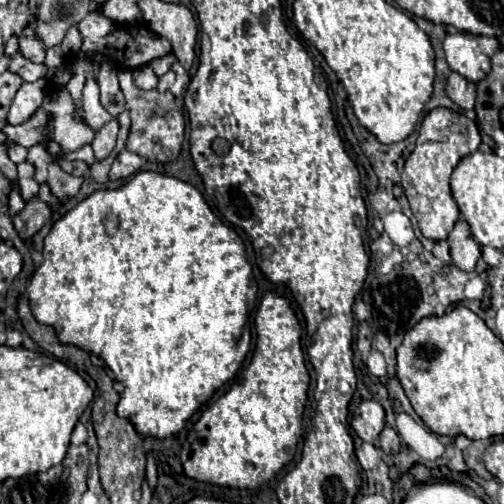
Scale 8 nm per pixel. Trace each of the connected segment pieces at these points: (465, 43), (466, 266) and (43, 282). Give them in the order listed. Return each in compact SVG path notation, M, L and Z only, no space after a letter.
M450 33L444 39L448 67L472 83L480 83L490 71L490 59L480 51L478 39L468 33Z
M458 219L452 233L448 235L448 245L450 245L450 257L454 265L462 271L474 271L478 259L482 257L480 245L472 239L470 227L464 219Z
M154 171L136 173L126 185L118 189L102 189L94 191L82 203L78 203L72 211L68 211L62 219L52 225L52 231L44 239L44 261L28 281L28 299L30 309L38 323L50 325L56 331L56 337L64 345L74 345L84 351L92 351L102 357L106 365L114 371L116 381L124 385L124 393L120 395L118 415L126 417L134 423L134 427L142 435L152 435L158 439L176 435L186 421L214 395L218 387L222 387L228 379L235 378L240 371L244 357L248 353L248 343L244 339L244 327L248 323L250 305L256 301L257 285L252 277L252 267L246 261L244 243L238 233L224 225L208 207L202 193L176 177L160 175Z

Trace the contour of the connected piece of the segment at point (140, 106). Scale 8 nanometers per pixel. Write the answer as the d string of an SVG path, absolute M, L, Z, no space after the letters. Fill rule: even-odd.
M122 69L118 73L118 79L120 79L120 87L122 87L122 93L126 97L126 105L128 105L128 111L120 113L118 115L118 123L120 123L120 133L118 133L118 143L114 147L114 151L102 159L102 161L96 161L92 167L90 167L90 173L92 173L92 179L96 183L106 183L108 181L108 171L110 171L110 165L112 161L116 159L116 155L126 147L128 151L148 159L148 161L160 161L160 163L168 163L170 159L178 159L180 155L180 149L182 149L182 141L184 141L184 117L182 113L172 105L172 103L166 103L166 97L160 95L156 89L152 91L144 91L144 89L138 89L134 85L134 77L132 77L132 71L130 69ZM130 117L132 117L132 127L130 127ZM126 139L128 139L128 145L126 145Z

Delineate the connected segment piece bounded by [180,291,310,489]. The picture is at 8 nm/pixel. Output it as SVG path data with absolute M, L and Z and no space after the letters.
M274 291L266 293L256 313L256 351L244 371L244 379L202 411L194 423L194 433L182 445L180 459L188 477L238 489L256 489L274 479L294 459L310 383L300 333L302 327L290 301Z

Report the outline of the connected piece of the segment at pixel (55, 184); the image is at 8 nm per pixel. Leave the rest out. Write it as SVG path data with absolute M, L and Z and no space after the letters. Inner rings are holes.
M51 164L48 171L47 184L54 197L64 199L64 197L74 197L82 185L84 177L74 177L65 173L58 164Z

